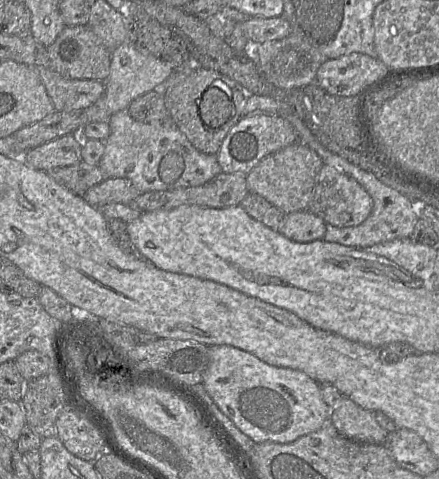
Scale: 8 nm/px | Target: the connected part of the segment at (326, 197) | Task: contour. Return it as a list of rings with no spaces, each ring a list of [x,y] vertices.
[[[324,164],[317,177],[308,210],[322,218],[326,224],[351,227],[363,223],[370,215],[373,200],[368,192],[352,177]]]

